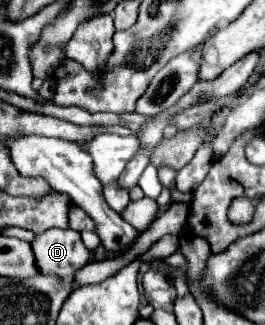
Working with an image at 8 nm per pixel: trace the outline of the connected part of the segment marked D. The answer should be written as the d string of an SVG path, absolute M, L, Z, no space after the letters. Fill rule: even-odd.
M50 229L36 235L36 239L32 241L32 251L42 275L56 275L60 279L70 279L80 267L90 261L90 251L84 247L80 233L72 229Z

